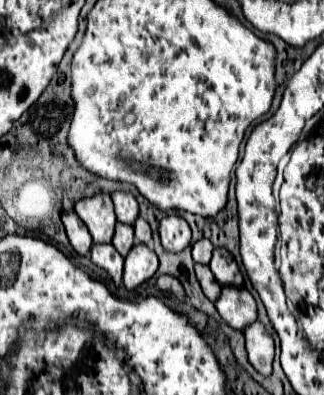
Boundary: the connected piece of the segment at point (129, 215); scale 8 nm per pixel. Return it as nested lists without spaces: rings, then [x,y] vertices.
[[[113,191],[111,193],[111,199],[115,203],[115,213],[117,213],[117,219],[127,223],[127,225],[133,225],[133,221],[137,219],[139,215],[139,207],[137,207],[137,199],[131,195],[131,193],[125,193],[125,191]]]

